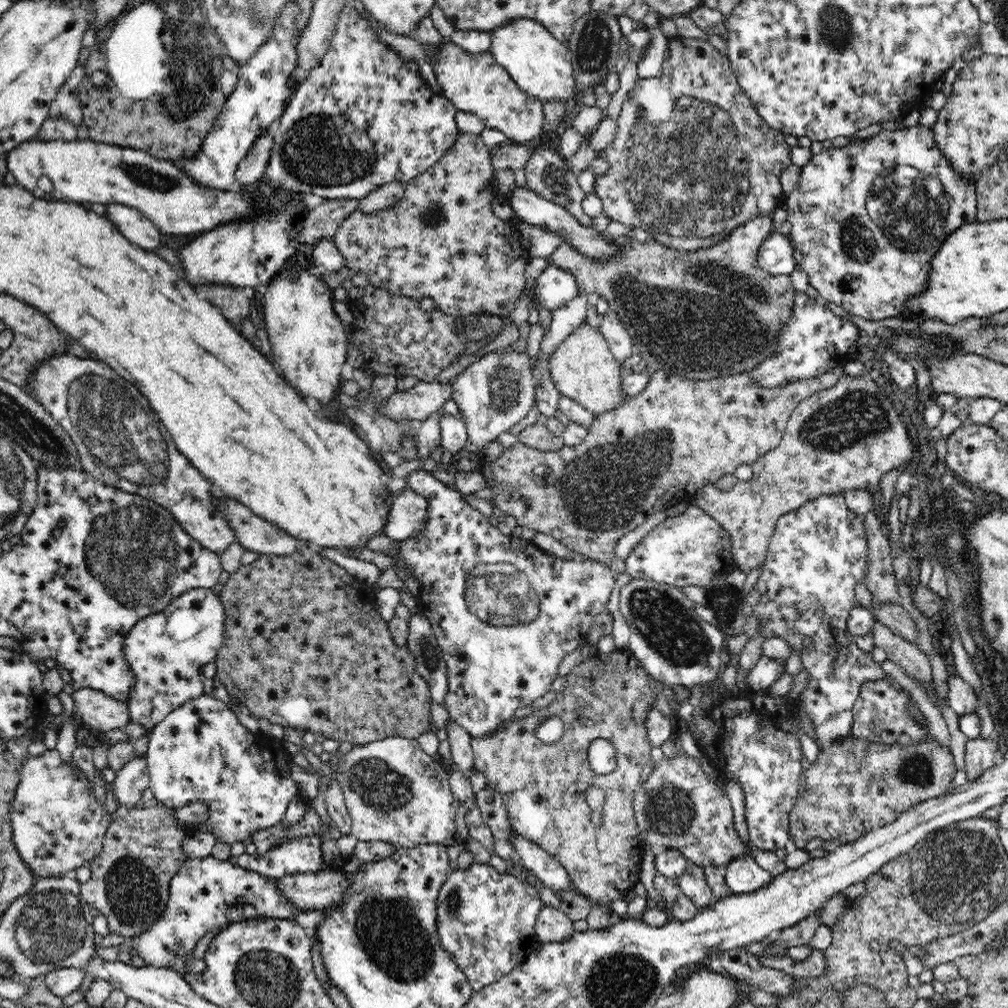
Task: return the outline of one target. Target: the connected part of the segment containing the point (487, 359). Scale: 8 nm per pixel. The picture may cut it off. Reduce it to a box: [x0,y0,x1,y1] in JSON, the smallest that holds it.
[451,352,535,453]

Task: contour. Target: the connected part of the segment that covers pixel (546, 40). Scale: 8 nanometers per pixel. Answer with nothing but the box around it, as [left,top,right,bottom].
[490,18,574,102]

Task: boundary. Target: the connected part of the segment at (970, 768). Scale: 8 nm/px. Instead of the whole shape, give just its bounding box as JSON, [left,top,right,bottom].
[965,736,998,780]

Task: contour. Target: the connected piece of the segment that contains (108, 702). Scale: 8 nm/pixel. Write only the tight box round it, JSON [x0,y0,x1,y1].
[71,687,131,732]

